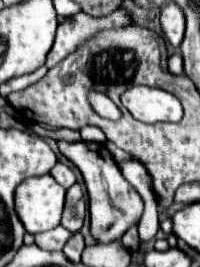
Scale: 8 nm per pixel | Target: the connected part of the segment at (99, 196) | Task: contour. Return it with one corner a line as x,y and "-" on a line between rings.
58,141
60,153
72,161
86,183
88,189
89,214
92,217
92,237
100,243
108,243
114,239
120,239
134,223
140,221
142,211
144,211
144,201
138,195
138,191
126,181
122,175
118,163
112,159
110,151
100,145
100,143
68,143
68,141

